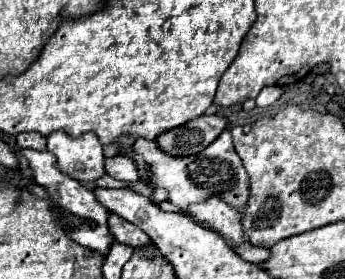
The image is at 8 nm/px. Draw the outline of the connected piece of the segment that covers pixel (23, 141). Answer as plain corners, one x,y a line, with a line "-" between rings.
26,132
16,136
18,148
32,148
32,150
46,150
46,138
38,132

